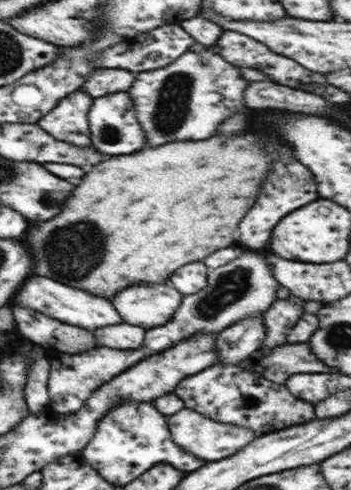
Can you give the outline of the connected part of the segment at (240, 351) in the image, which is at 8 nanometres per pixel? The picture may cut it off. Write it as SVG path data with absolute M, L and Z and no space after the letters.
M264 313L252 315L218 333L216 354L220 361L216 363L240 365L254 350L261 349L264 340Z

